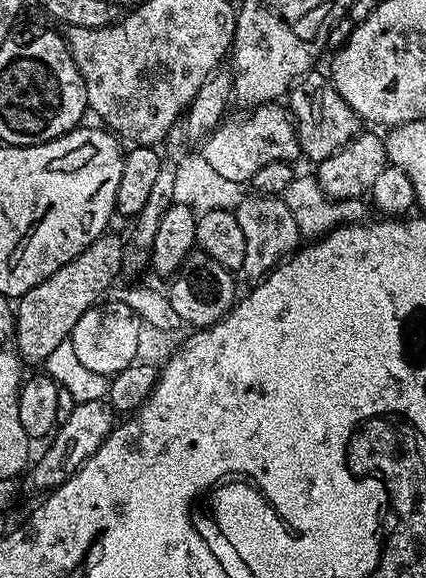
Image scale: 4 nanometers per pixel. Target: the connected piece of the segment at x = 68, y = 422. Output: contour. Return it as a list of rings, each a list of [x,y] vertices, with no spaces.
[[[94,400],[84,404],[75,404],[72,412],[62,417],[57,431],[50,437],[47,449],[39,456],[39,461],[30,469],[31,484],[42,490],[54,490],[65,483],[87,459],[94,454],[111,434],[111,429],[117,423],[116,413],[111,405],[103,400]]]

